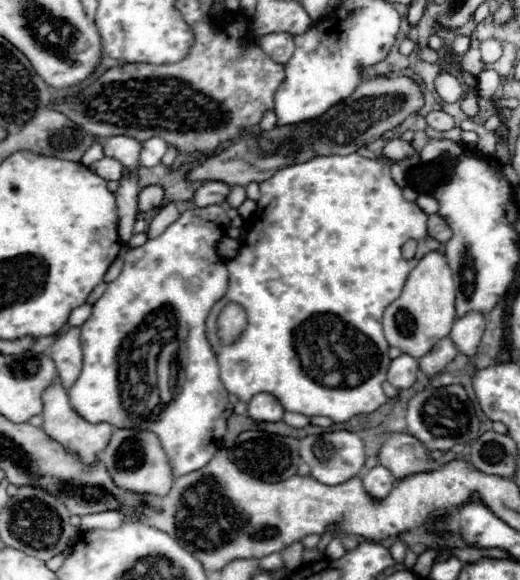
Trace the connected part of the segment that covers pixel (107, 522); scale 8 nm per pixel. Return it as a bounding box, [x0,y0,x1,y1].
[80,512,126,530]

